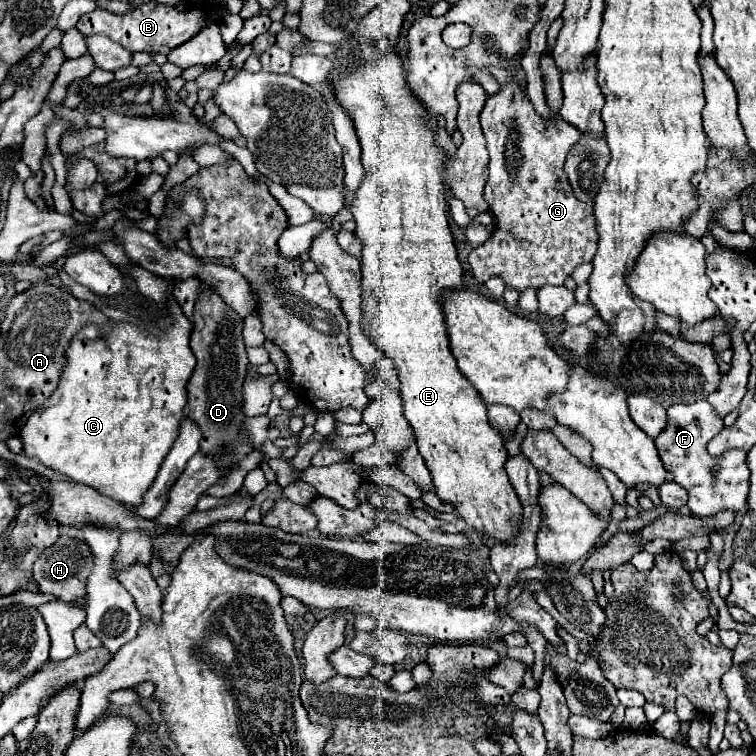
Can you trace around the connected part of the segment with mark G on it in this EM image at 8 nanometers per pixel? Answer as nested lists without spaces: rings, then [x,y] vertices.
[[[518,58],[506,60],[504,68],[512,74],[512,82],[502,84],[496,94],[488,96],[486,106],[480,114],[486,146],[490,150],[490,178],[484,190],[484,198],[490,206],[490,212],[496,216],[498,226],[484,244],[470,252],[468,262],[478,282],[486,282],[492,276],[500,276],[508,286],[516,288],[518,292],[522,292],[524,288],[538,290],[544,284],[562,286],[576,266],[590,262],[594,258],[598,244],[594,208],[592,204],[582,202],[574,196],[562,170],[566,152],[582,138],[582,134],[572,124],[564,124],[564,120],[548,120],[534,110],[526,90],[520,86],[526,74]]]

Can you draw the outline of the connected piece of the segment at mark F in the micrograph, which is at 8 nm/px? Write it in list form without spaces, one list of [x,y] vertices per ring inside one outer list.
[[[698,400],[694,404],[672,404],[668,408],[668,424],[660,432],[658,438],[654,438],[660,460],[668,472],[674,474],[674,482],[688,490],[688,502],[686,506],[698,514],[698,516],[714,516],[718,508],[730,508],[740,510],[746,504],[748,498],[748,478],[750,468],[746,464],[746,452],[744,450],[728,450],[722,456],[710,456],[706,450],[706,444],[724,428],[724,420],[714,412],[714,406],[710,406],[708,400]]]

